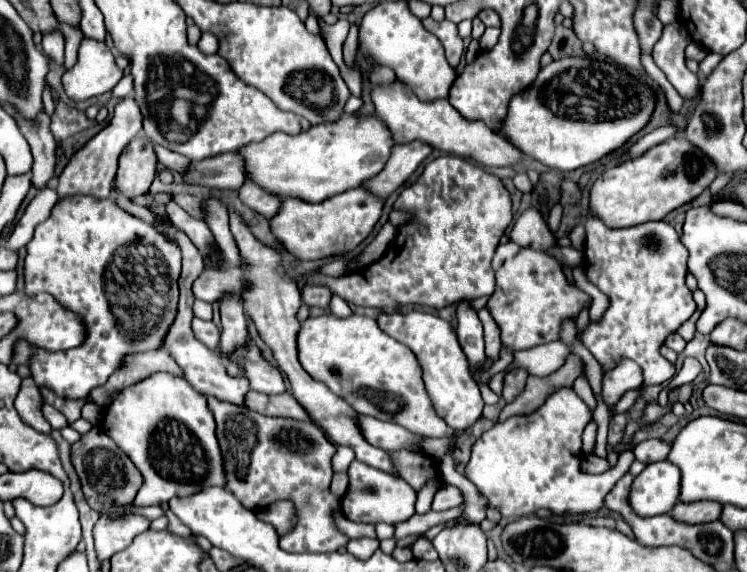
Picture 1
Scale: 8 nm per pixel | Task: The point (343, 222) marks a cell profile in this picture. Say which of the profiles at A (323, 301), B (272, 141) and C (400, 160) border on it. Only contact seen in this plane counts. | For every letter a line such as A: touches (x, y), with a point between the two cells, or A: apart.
A: apart
B: touches (322, 199)
C: touches (372, 194)

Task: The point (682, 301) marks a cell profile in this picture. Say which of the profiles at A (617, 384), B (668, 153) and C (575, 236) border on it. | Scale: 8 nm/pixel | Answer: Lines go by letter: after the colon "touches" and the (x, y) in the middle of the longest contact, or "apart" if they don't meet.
A: touches (633, 361)
B: touches (622, 227)
C: touches (584, 236)

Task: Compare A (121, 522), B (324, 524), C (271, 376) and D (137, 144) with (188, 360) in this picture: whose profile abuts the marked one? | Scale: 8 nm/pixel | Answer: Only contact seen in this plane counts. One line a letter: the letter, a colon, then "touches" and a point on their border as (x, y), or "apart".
A: apart
B: touches (226, 402)
C: touches (247, 379)
D: touches (123, 196)

